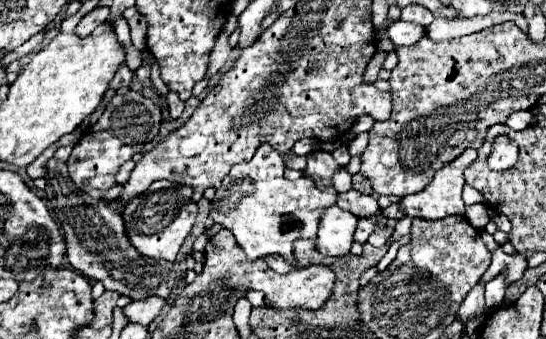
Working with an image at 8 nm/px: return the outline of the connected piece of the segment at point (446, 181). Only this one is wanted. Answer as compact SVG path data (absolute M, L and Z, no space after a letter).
M467 149L459 159L447 163L447 167L439 169L433 181L421 191L403 197L399 203L411 217L437 221L449 215L465 215L465 203L461 199L461 191L465 185L463 171L477 159L475 149Z

